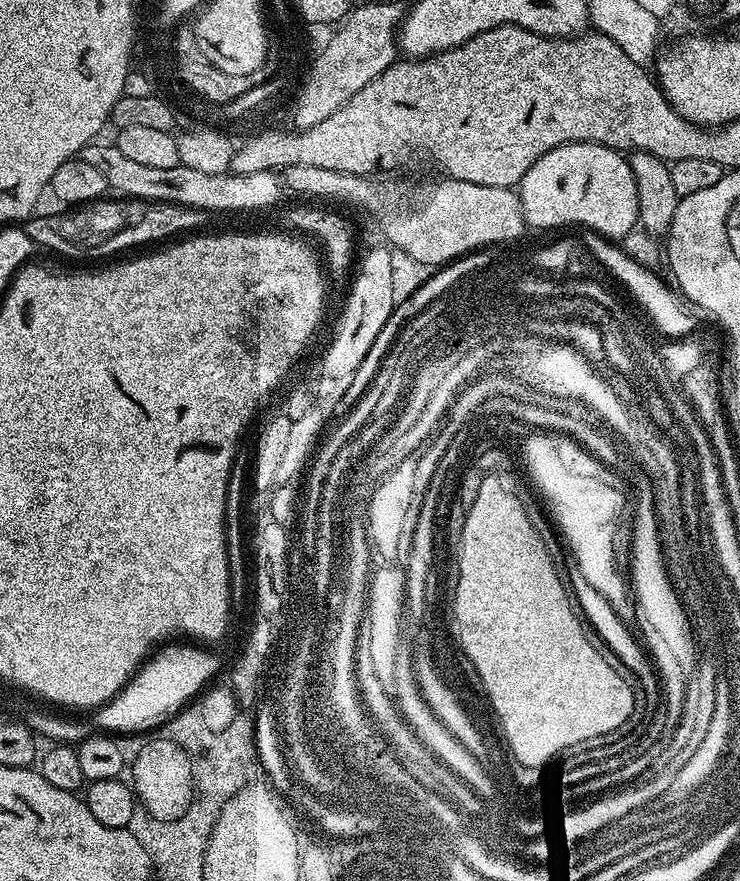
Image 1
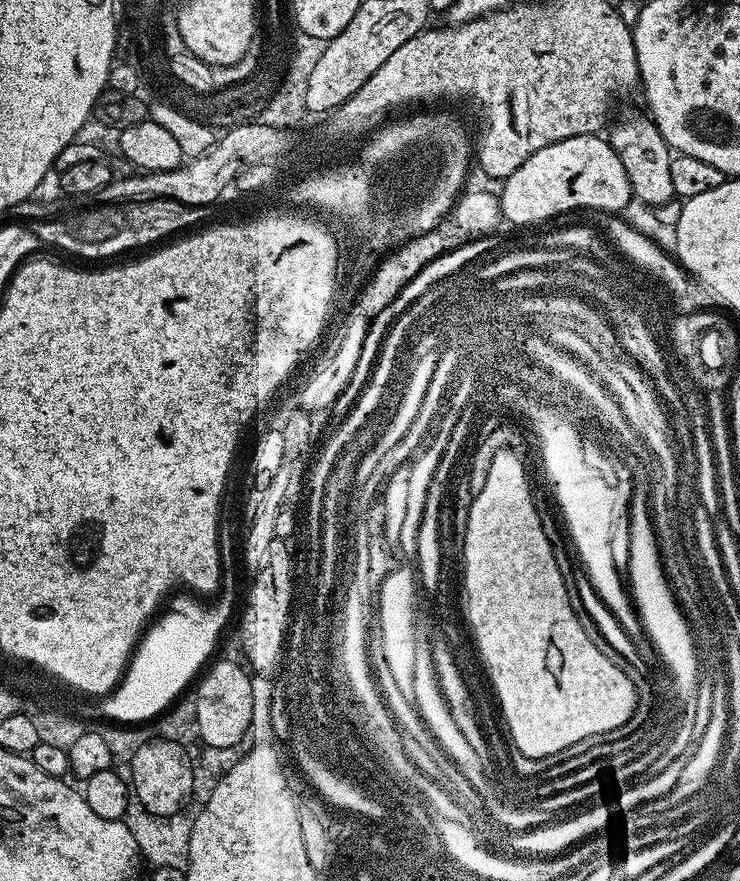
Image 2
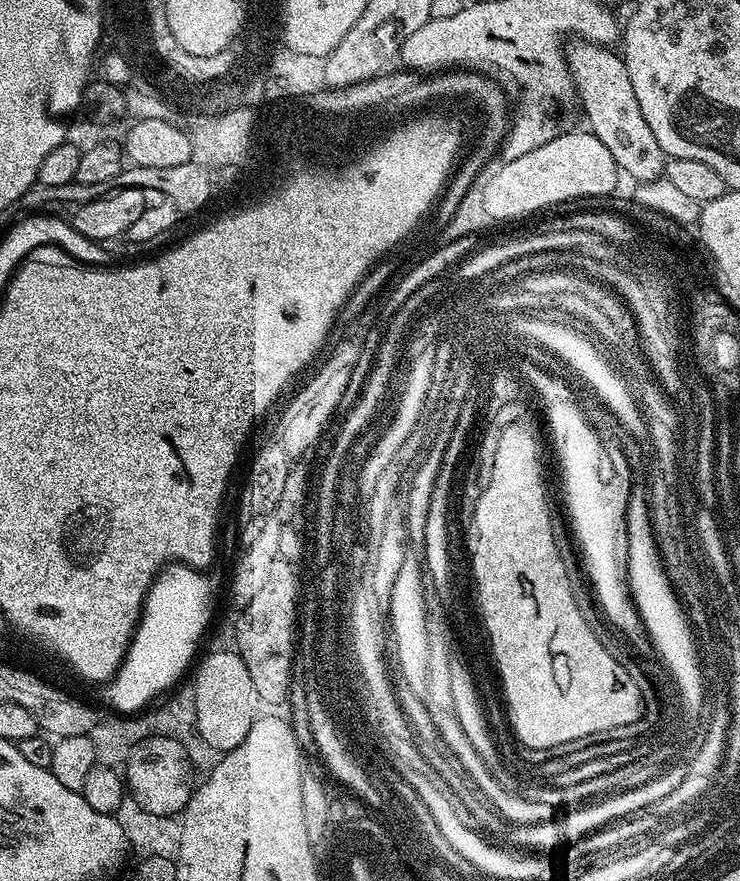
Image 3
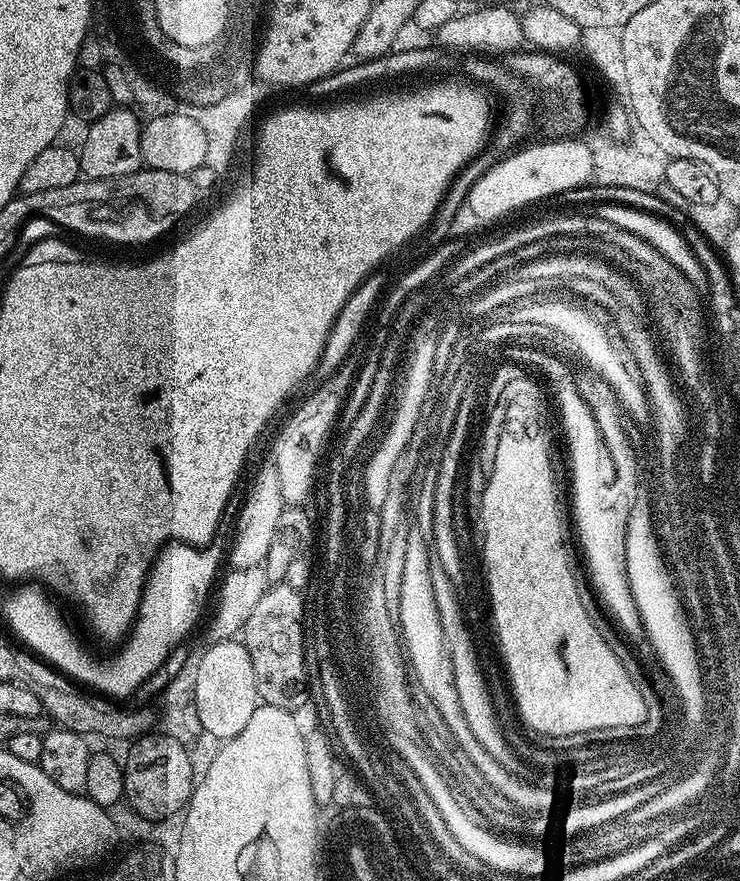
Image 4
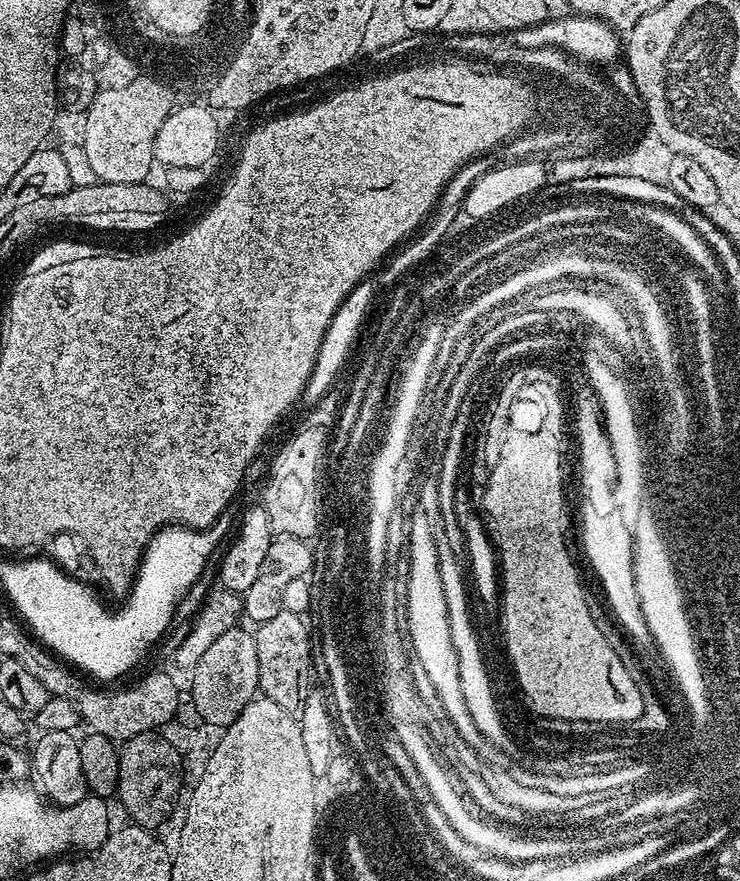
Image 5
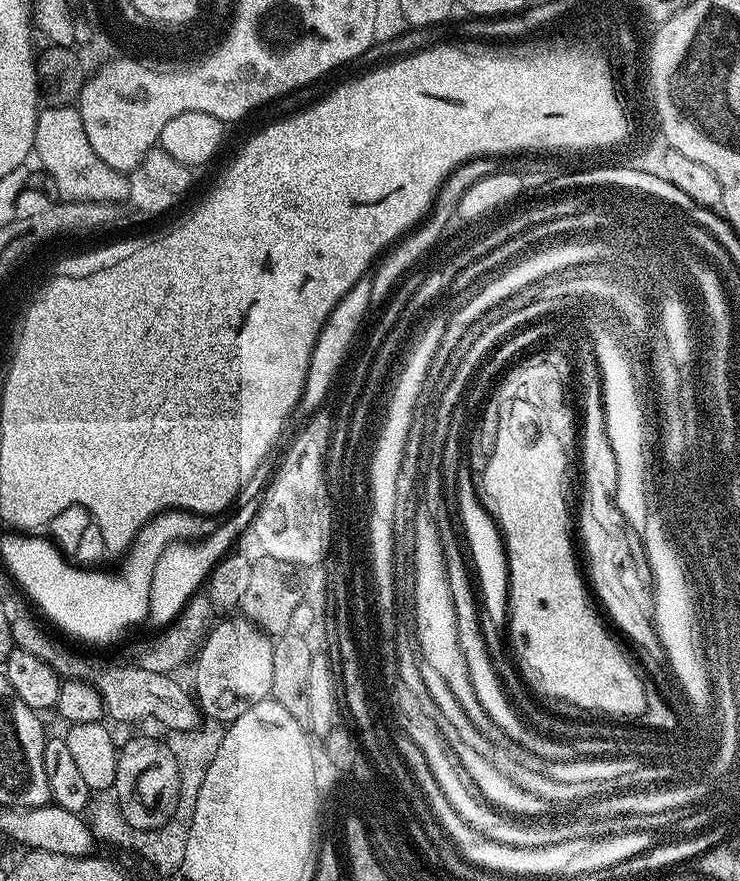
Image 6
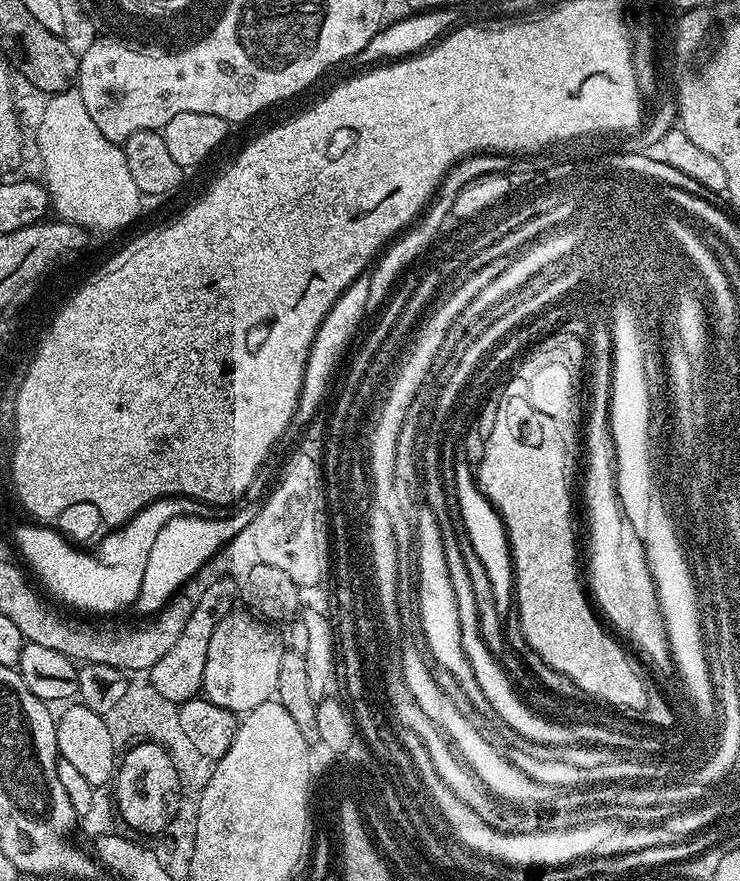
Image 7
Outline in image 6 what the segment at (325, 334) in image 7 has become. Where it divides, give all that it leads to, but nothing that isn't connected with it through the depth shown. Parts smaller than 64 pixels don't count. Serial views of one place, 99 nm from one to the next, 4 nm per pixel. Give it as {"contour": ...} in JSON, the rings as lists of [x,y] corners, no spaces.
{"contour":[[[361,277],[361,280],[355,283],[347,294],[337,302],[334,310],[328,316],[328,320],[315,342],[314,350],[311,352],[307,380],[304,383],[303,393],[295,410],[297,417],[304,415],[304,417],[307,417],[315,413],[323,405],[321,403],[325,400],[332,382],[350,350],[350,346],[366,316],[366,312],[373,305],[371,284],[372,281],[369,277]]]}

